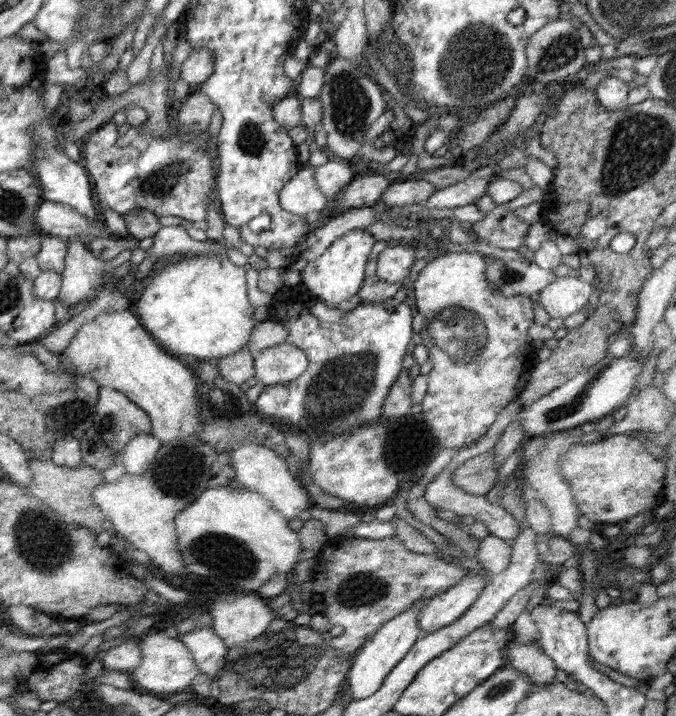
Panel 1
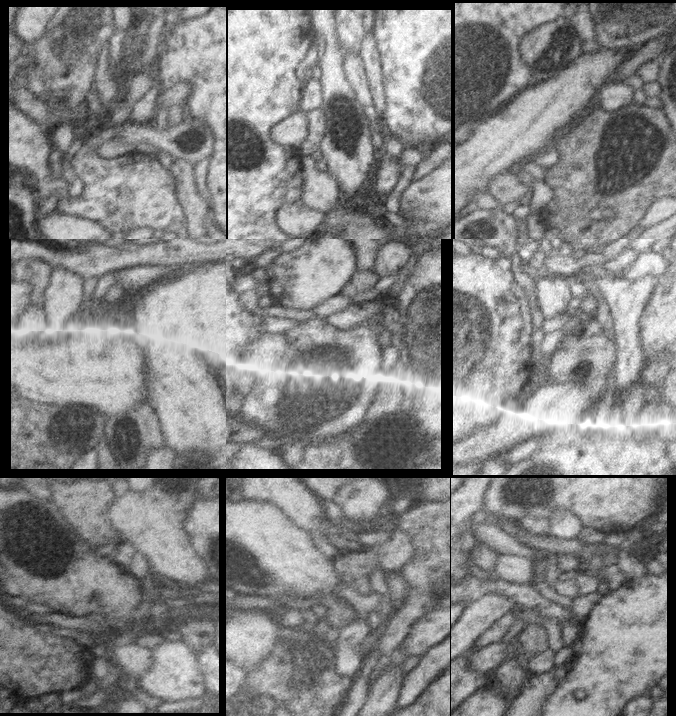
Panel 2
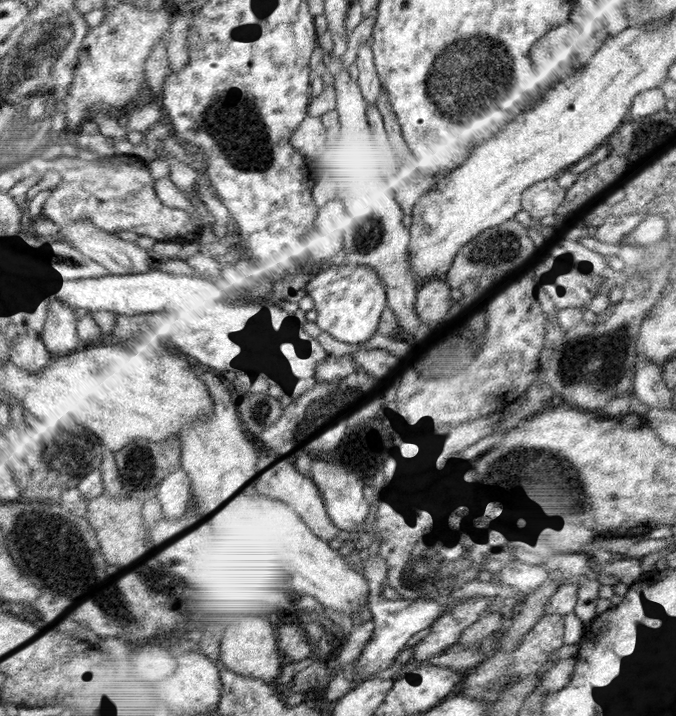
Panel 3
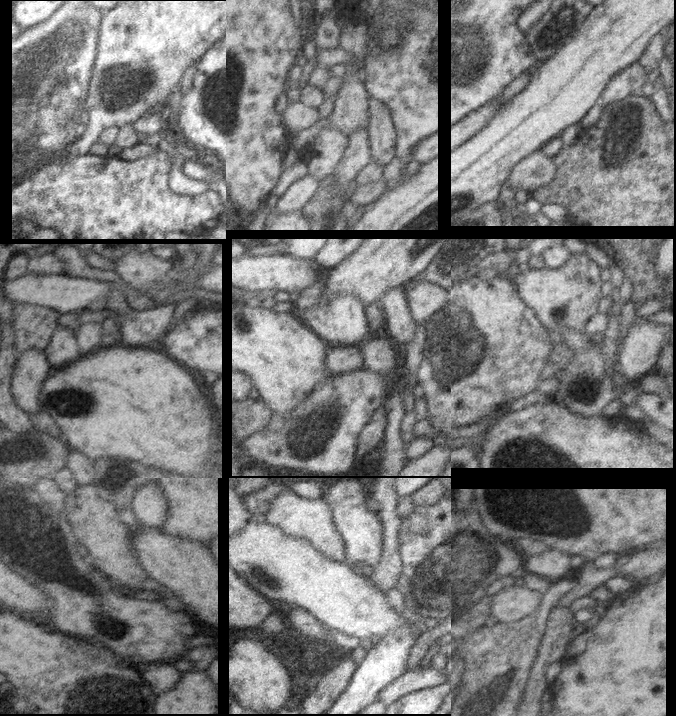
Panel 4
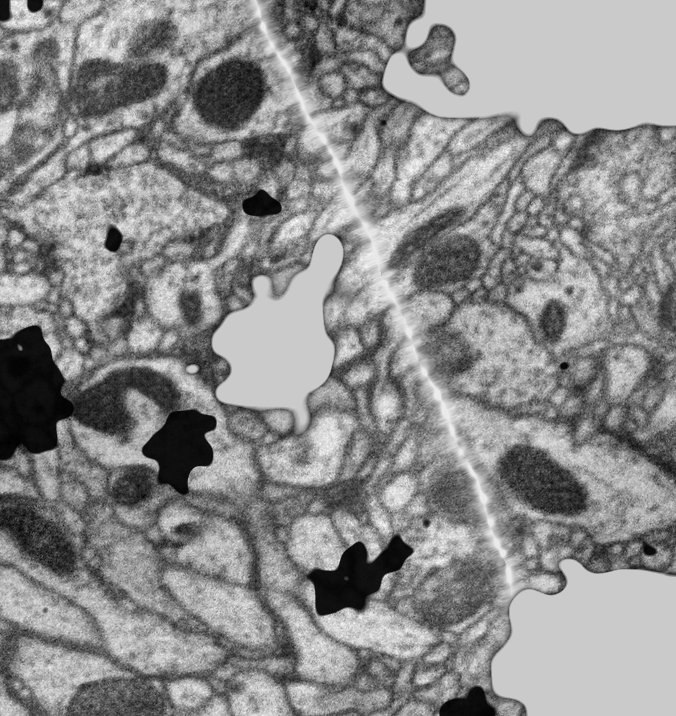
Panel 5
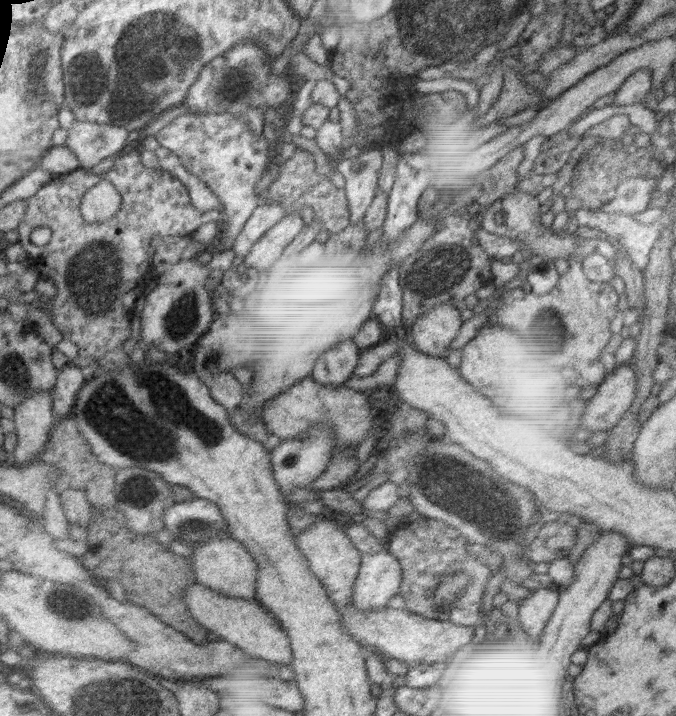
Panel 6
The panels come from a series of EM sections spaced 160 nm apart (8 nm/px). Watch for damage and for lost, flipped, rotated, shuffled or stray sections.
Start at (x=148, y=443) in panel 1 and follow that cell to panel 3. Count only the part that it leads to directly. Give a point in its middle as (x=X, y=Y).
(x=175, y=495)

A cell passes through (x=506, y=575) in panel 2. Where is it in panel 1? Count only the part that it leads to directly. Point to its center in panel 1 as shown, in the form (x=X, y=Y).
(x=495, y=554)

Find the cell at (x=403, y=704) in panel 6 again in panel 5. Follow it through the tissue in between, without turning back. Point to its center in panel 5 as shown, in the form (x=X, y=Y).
(x=440, y=694)

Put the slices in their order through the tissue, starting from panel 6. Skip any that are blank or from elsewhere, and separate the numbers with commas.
6, 5, 4, 3, 2, 1

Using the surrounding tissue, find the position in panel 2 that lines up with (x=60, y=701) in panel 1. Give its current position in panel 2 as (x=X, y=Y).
(x=55, y=690)

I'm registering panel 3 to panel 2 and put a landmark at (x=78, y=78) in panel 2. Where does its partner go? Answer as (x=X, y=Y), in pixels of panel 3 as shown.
(x=57, y=84)

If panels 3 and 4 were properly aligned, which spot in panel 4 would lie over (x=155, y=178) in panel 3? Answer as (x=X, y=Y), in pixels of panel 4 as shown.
(x=174, y=167)

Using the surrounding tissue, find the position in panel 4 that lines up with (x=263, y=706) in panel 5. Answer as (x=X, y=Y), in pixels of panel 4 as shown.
(x=264, y=699)

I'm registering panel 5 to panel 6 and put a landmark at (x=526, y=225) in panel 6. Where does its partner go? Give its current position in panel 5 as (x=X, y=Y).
(x=524, y=220)

